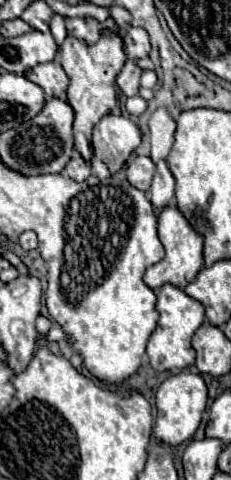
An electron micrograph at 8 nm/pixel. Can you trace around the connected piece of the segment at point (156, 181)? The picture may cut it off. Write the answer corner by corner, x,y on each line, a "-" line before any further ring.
163,159
157,163
157,173
155,173
151,189
149,189
149,199
155,207
171,205
175,199
175,177
173,177
167,161
163,161

